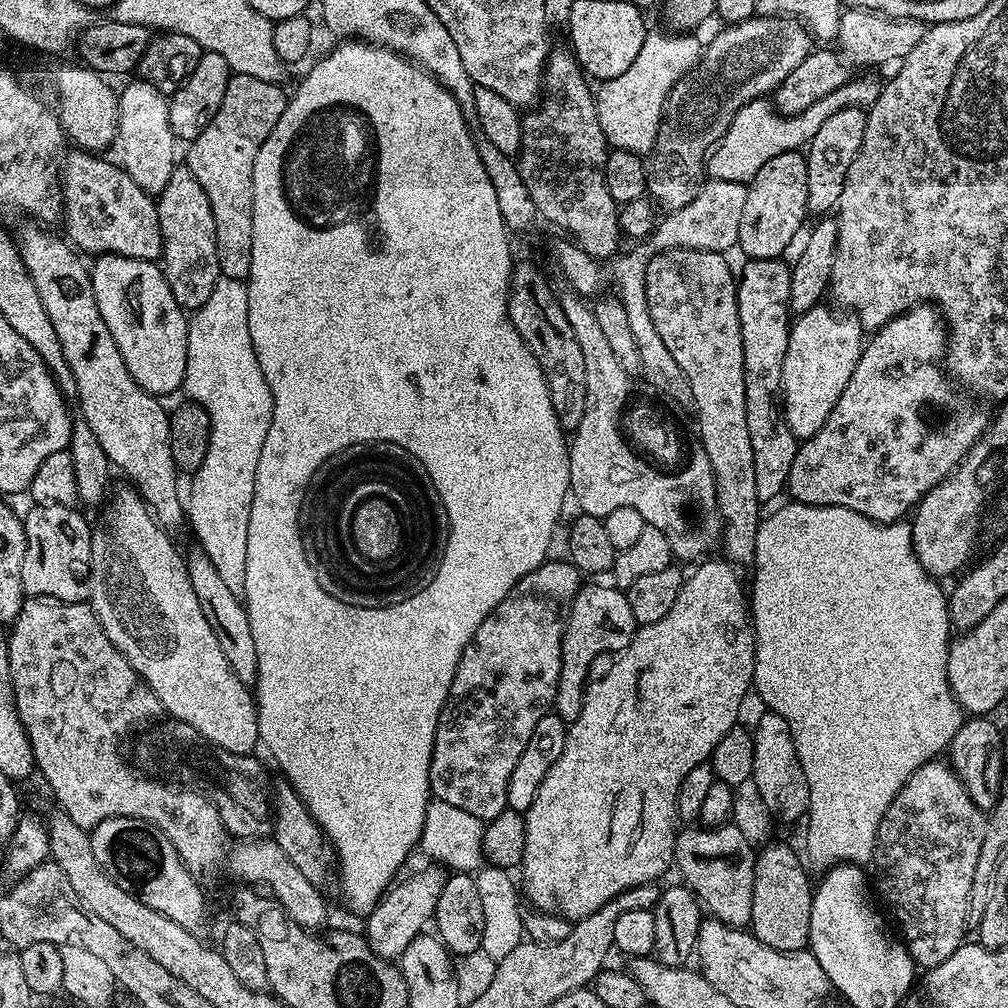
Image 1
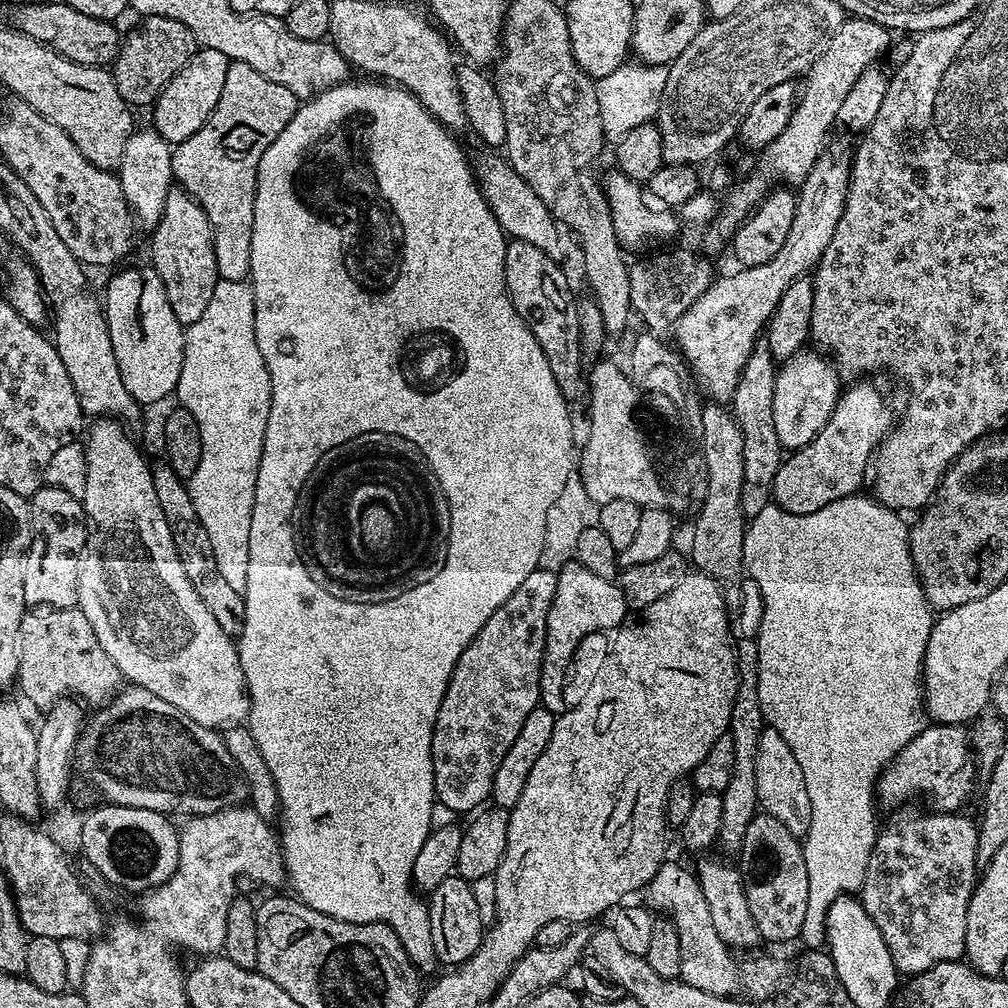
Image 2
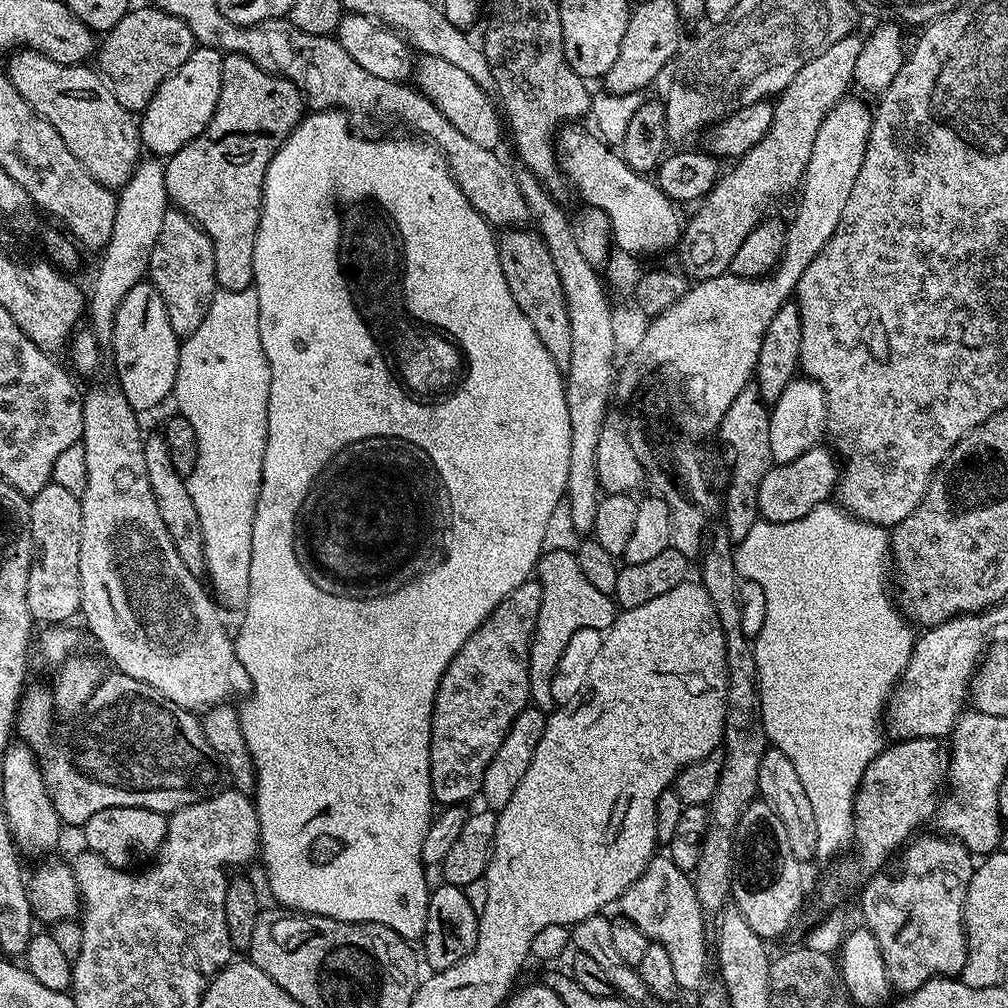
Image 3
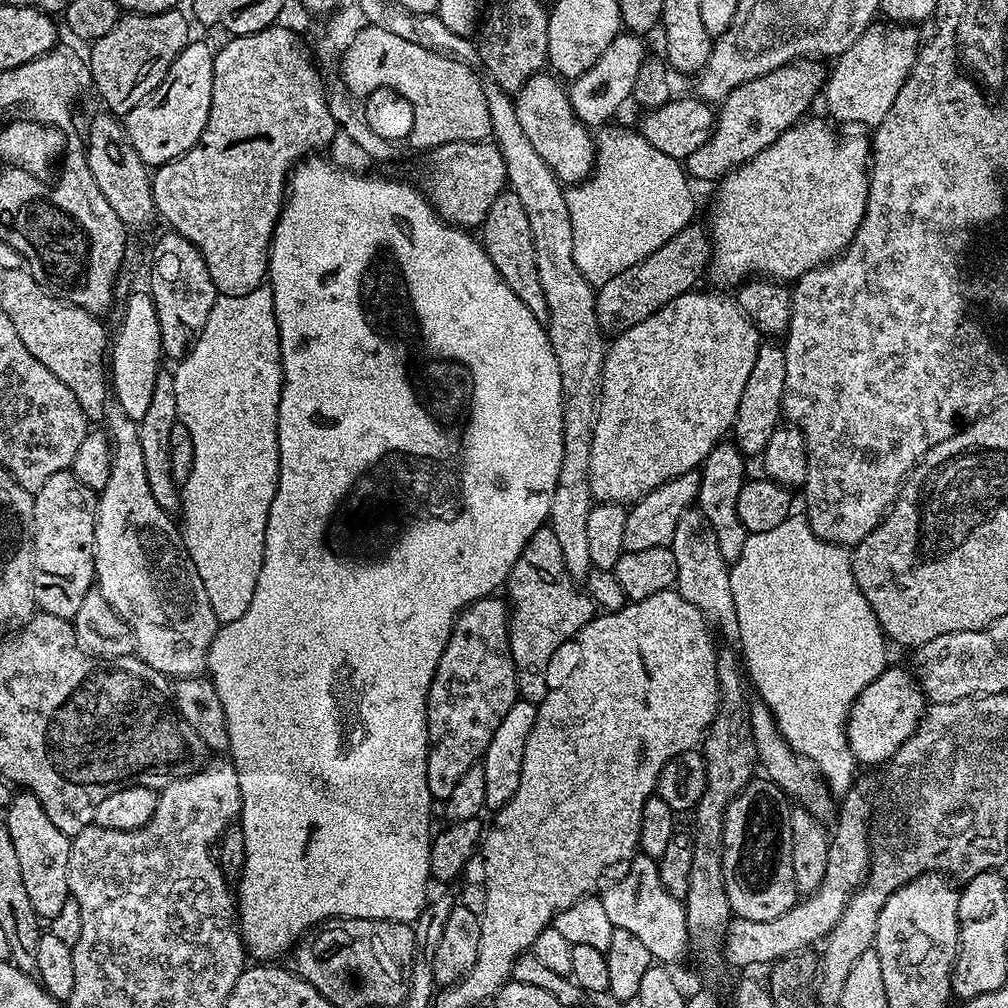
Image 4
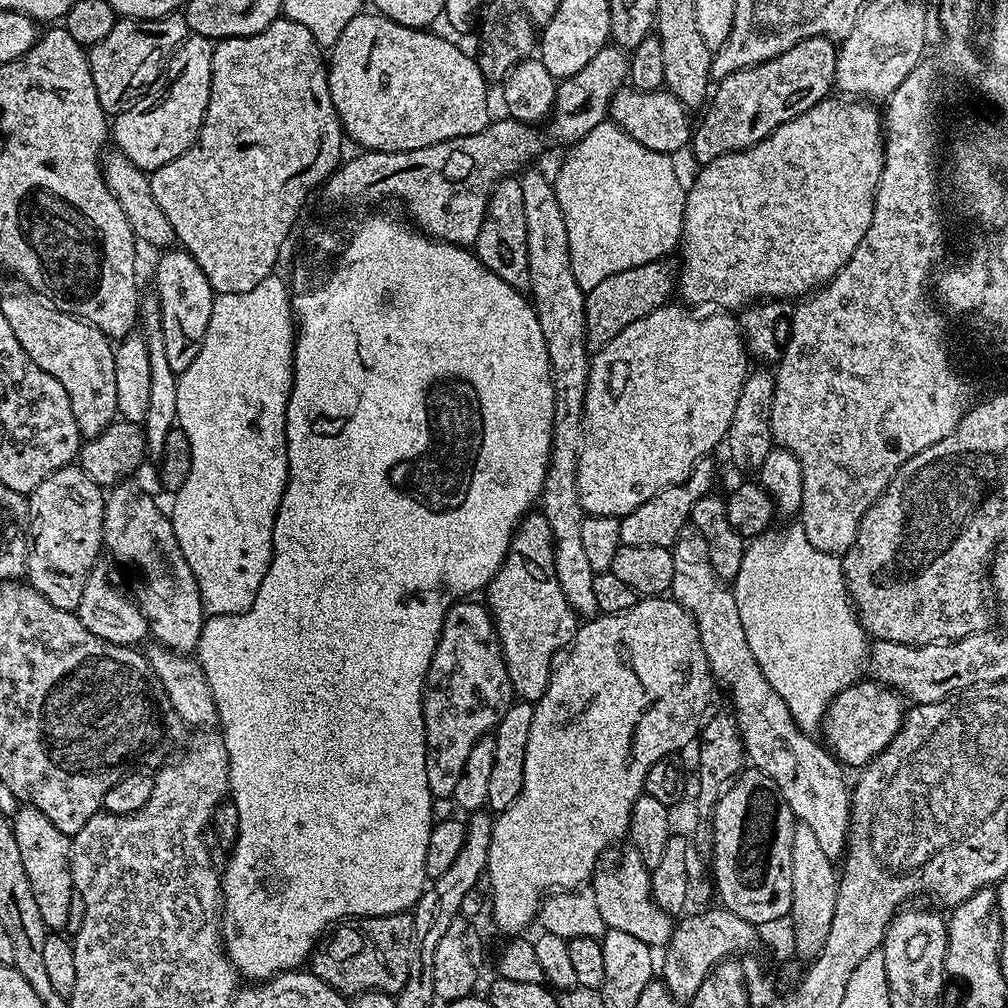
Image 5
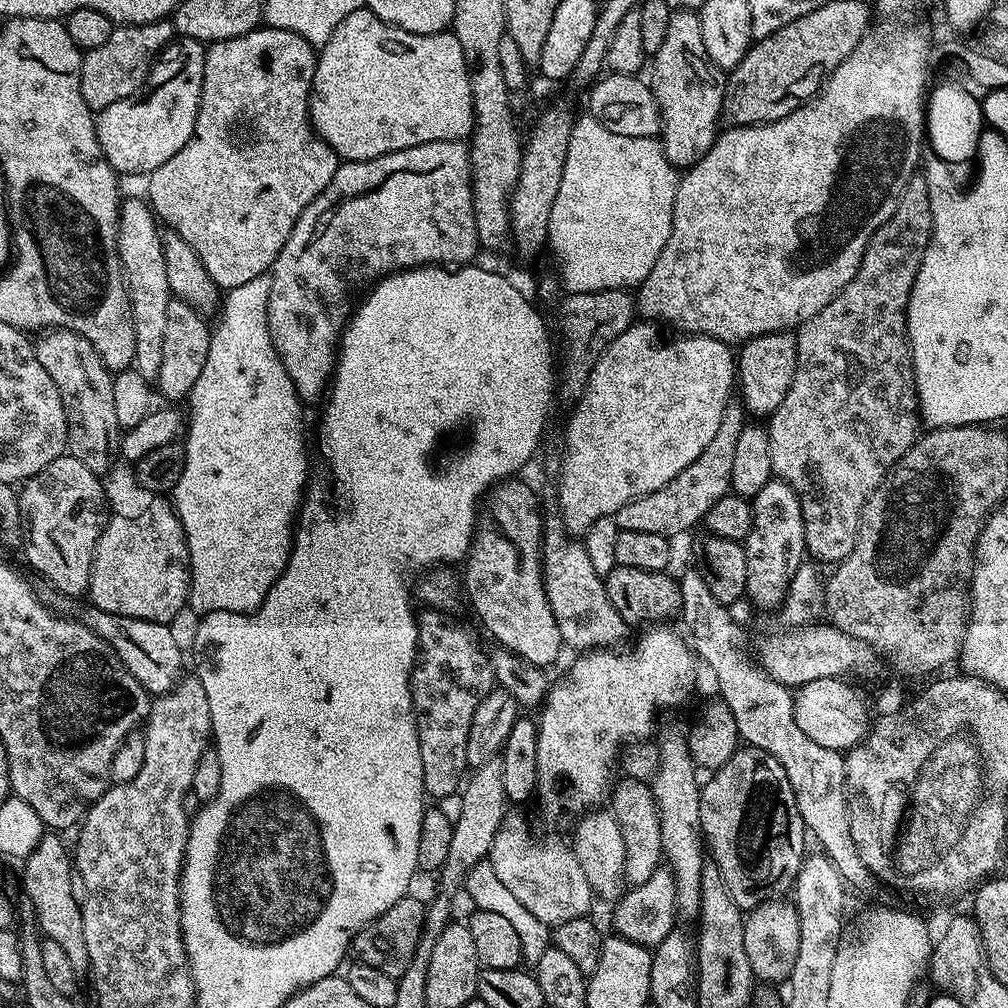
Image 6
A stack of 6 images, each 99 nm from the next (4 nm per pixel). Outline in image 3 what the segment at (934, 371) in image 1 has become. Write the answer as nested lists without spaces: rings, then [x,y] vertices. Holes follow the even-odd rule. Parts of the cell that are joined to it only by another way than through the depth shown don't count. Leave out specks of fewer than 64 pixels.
[[[825,447],[811,448],[794,462],[773,464],[768,469],[756,494],[756,510],[760,520],[768,520],[772,524],[798,522],[798,518],[806,518],[810,510],[814,510],[829,499],[838,479],[838,468],[829,451],[823,448]]]

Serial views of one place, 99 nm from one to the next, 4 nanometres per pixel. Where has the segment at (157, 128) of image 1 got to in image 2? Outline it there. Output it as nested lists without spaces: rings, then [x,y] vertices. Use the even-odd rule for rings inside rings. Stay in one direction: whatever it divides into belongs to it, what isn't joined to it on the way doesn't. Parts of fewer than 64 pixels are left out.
[[[145,126],[144,129],[132,133],[125,144],[125,153],[118,167],[122,194],[128,207],[132,209],[135,223],[145,230],[156,227],[162,218],[162,206],[166,206],[166,198],[174,187],[172,179],[172,148],[167,140],[162,139],[155,130]]]

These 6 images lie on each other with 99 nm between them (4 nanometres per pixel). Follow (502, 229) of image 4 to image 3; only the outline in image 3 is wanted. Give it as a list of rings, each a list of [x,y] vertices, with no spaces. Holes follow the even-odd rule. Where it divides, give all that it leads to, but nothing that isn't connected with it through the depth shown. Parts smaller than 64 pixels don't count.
[[[512,226],[499,233],[498,247],[502,274],[506,274],[506,286],[510,286],[510,294],[514,294],[514,302],[518,302],[530,326],[534,326],[534,334],[542,338],[542,346],[546,346],[556,365],[564,370],[567,369],[570,358],[570,328],[562,288],[544,241],[539,235],[531,231],[523,232],[520,228],[522,227]]]

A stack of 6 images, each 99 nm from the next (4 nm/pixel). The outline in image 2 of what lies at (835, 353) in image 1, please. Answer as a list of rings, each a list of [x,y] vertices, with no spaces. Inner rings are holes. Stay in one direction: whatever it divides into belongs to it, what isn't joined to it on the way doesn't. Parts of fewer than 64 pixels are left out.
[[[808,351],[797,352],[792,359],[783,363],[776,374],[774,430],[778,433],[778,442],[784,450],[806,446],[820,433],[822,426],[826,426],[831,418],[842,391],[842,377],[831,359],[825,358],[819,351]]]

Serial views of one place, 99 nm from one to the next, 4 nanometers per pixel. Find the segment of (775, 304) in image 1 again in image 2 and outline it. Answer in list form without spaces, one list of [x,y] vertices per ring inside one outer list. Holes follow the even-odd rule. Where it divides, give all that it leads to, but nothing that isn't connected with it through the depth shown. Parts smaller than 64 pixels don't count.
[[[758,346],[746,360],[746,366],[740,372],[738,386],[734,390],[730,401],[732,417],[738,422],[742,430],[742,458],[744,459],[744,481],[742,482],[742,510],[745,517],[751,518],[762,514],[766,506],[773,503],[772,483],[774,474],[778,474],[782,463],[782,449],[778,442],[778,433],[774,430],[774,386],[776,385],[776,374],[778,362],[770,354],[766,346]]]

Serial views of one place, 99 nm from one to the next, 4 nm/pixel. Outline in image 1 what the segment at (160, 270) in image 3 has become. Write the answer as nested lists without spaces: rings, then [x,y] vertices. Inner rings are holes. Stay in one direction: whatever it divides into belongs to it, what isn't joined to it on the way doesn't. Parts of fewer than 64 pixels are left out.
[[[177,166],[174,174],[170,174],[170,182],[166,182],[166,190],[158,194],[156,209],[162,226],[162,271],[170,286],[170,294],[174,294],[174,302],[178,302],[180,308],[189,313],[196,312],[210,299],[214,282],[221,278],[210,198],[206,198],[206,190],[202,190],[198,178],[190,174],[187,166]]]

